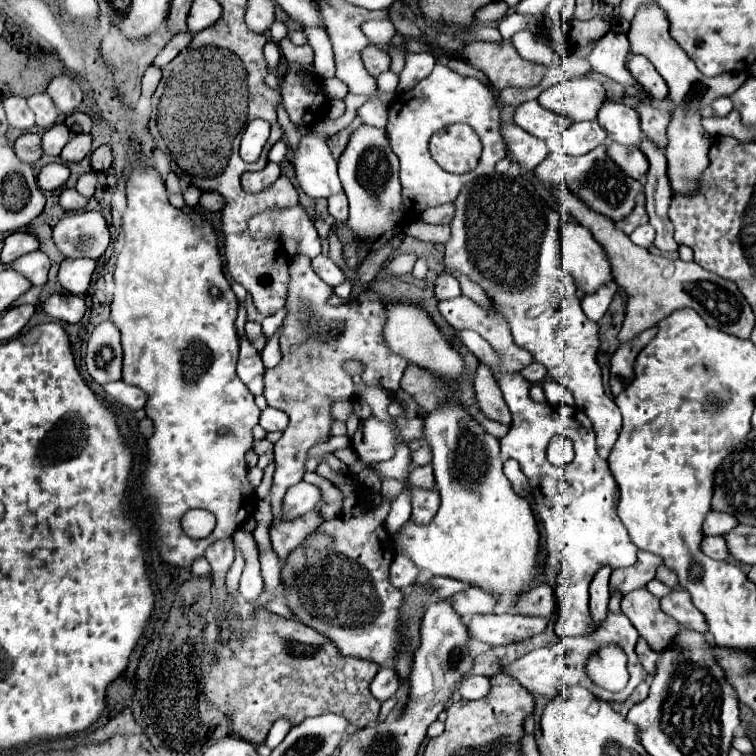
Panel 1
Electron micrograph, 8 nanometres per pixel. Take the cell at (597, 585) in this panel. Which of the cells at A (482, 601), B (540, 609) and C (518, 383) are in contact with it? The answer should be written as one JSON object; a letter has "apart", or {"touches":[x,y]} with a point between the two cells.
{"A":"apart","B":"apart","C":{"touches":[589,594]}}

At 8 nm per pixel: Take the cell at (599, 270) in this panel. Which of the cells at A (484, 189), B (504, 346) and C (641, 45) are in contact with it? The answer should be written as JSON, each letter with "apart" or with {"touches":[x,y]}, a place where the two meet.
{"A":{"touches":[561,256]},"B":"apart","C":"apart"}

